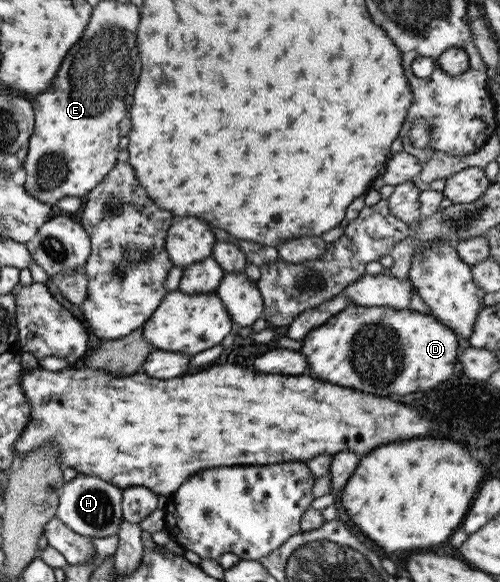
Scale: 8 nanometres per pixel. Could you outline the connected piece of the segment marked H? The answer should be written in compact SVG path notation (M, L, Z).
M78 474L61 487L59 504L55 516L61 519L72 531L91 538L104 538L116 535L123 522L123 489L98 477Z

